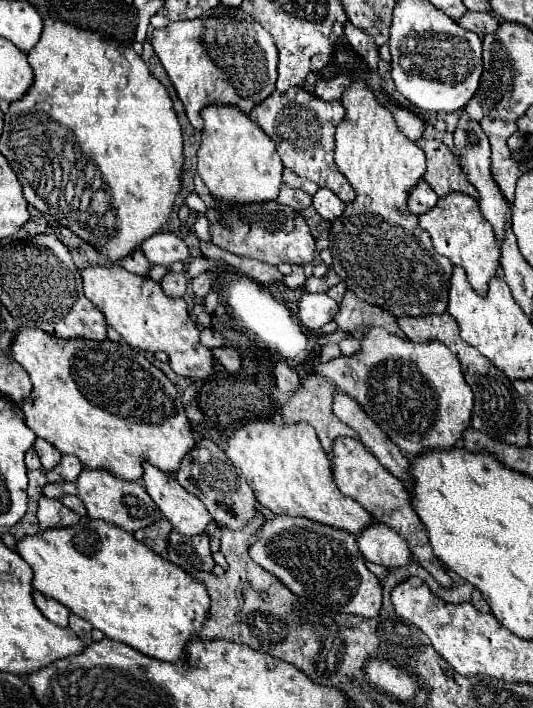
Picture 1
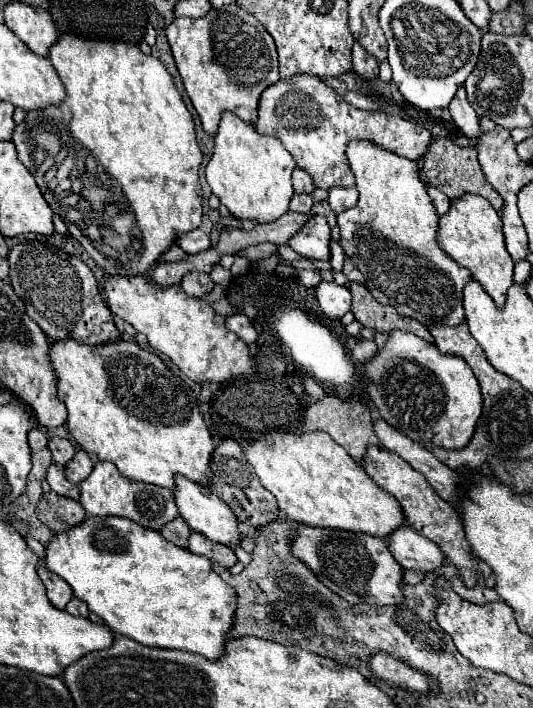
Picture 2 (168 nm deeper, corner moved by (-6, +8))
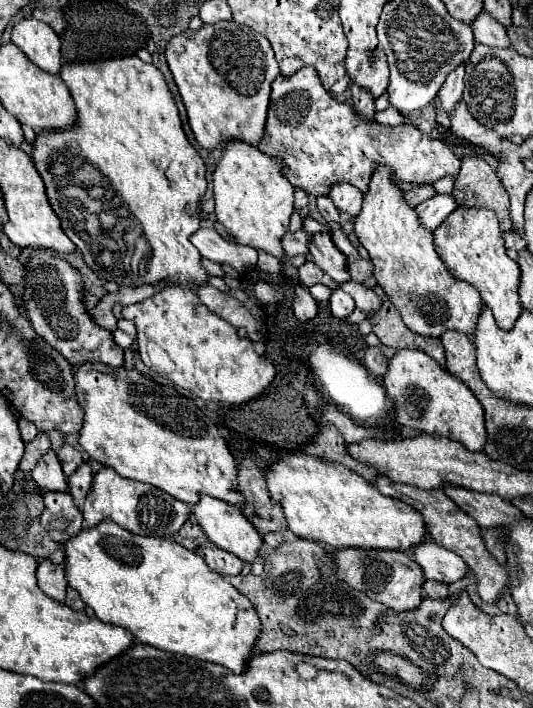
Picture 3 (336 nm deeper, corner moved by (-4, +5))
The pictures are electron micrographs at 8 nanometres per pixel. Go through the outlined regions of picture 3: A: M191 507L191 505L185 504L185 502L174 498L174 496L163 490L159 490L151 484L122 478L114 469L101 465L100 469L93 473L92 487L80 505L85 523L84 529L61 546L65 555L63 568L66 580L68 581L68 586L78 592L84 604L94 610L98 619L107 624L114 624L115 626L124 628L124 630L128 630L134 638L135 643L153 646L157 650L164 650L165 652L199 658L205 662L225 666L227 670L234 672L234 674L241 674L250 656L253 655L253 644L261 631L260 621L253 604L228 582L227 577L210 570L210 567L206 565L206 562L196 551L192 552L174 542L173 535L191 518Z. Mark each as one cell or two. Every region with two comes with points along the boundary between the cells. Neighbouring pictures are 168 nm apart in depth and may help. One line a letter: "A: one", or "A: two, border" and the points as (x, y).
A: two, border (84, 527), (91, 527), (100, 520), (108, 518), (134, 533), (171, 538)

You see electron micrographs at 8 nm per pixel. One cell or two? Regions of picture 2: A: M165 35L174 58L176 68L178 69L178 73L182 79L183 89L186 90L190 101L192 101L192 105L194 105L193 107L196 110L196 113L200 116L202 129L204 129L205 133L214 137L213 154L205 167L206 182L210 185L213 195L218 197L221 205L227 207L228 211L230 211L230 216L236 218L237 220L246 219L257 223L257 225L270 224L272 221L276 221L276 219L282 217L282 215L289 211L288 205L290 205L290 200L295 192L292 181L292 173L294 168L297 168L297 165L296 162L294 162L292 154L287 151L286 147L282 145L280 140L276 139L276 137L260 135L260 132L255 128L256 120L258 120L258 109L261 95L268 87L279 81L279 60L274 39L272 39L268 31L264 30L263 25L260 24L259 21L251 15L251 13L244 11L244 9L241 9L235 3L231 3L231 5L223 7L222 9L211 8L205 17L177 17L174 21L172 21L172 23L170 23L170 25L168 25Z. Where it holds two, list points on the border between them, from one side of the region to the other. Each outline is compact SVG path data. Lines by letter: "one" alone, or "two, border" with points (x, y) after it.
A: two, border (254, 125), (242, 120), (231, 111), (225, 111), (220, 116), (215, 136)

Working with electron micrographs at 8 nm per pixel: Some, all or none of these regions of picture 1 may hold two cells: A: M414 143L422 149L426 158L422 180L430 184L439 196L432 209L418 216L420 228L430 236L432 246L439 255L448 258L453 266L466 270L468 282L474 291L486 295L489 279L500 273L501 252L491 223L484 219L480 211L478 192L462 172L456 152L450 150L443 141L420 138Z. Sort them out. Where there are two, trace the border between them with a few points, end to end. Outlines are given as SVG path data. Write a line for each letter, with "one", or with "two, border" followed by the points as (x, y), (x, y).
A: two, border (439, 197), (444, 196), (451, 190), (457, 190), (476, 198)

